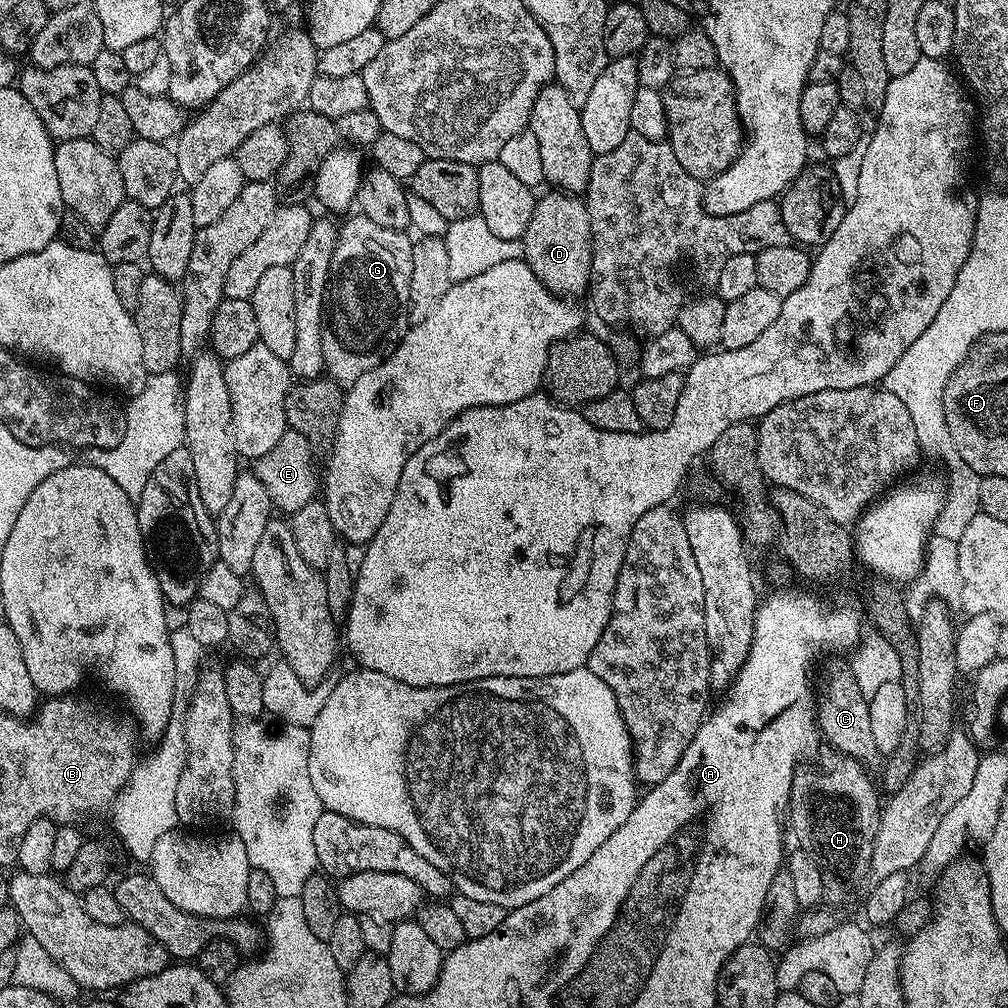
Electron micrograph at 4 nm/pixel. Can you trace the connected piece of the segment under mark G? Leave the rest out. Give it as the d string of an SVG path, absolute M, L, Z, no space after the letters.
M352 215L336 233L322 318L324 371L327 379L345 390L366 370L381 364L400 341L408 319L410 269L414 263L414 240L407 231L386 230L370 218Z

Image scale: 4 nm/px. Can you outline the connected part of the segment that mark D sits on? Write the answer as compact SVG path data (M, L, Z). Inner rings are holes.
M548 190L548 193L546 193L545 196L541 195L534 206L534 214L530 214L530 226L526 226L522 239L524 241L523 261L530 266L530 270L534 270L534 274L538 278L538 282L542 282L542 286L546 286L554 295L561 298L573 298L572 296L580 296L583 292L585 295L585 293L589 291L590 281L592 279L592 235L590 234L590 214L586 210L583 199L581 199L579 195L559 190Z

